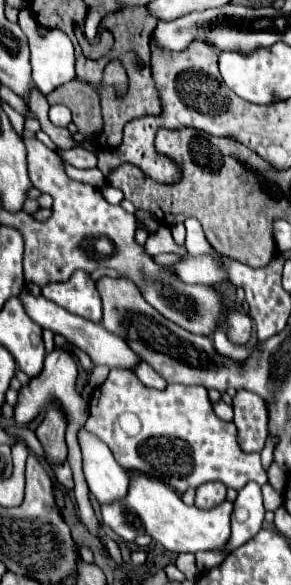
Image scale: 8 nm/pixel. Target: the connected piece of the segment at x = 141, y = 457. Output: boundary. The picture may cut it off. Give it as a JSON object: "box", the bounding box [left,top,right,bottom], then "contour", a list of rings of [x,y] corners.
{"box":[84,369,268,493],"contour":[[[110,369],[108,379],[94,389],[90,399],[90,417],[84,423],[84,429],[96,435],[102,443],[108,445],[116,461],[130,473],[138,471],[148,477],[156,477],[162,483],[170,485],[178,493],[184,493],[188,487],[198,487],[206,481],[220,481],[226,487],[240,491],[248,481],[262,485],[268,481],[262,465],[260,453],[246,453],[238,445],[236,425],[218,419],[212,411],[206,387],[202,385],[168,385],[166,389],[152,389],[140,383],[140,379],[128,369]]]}

